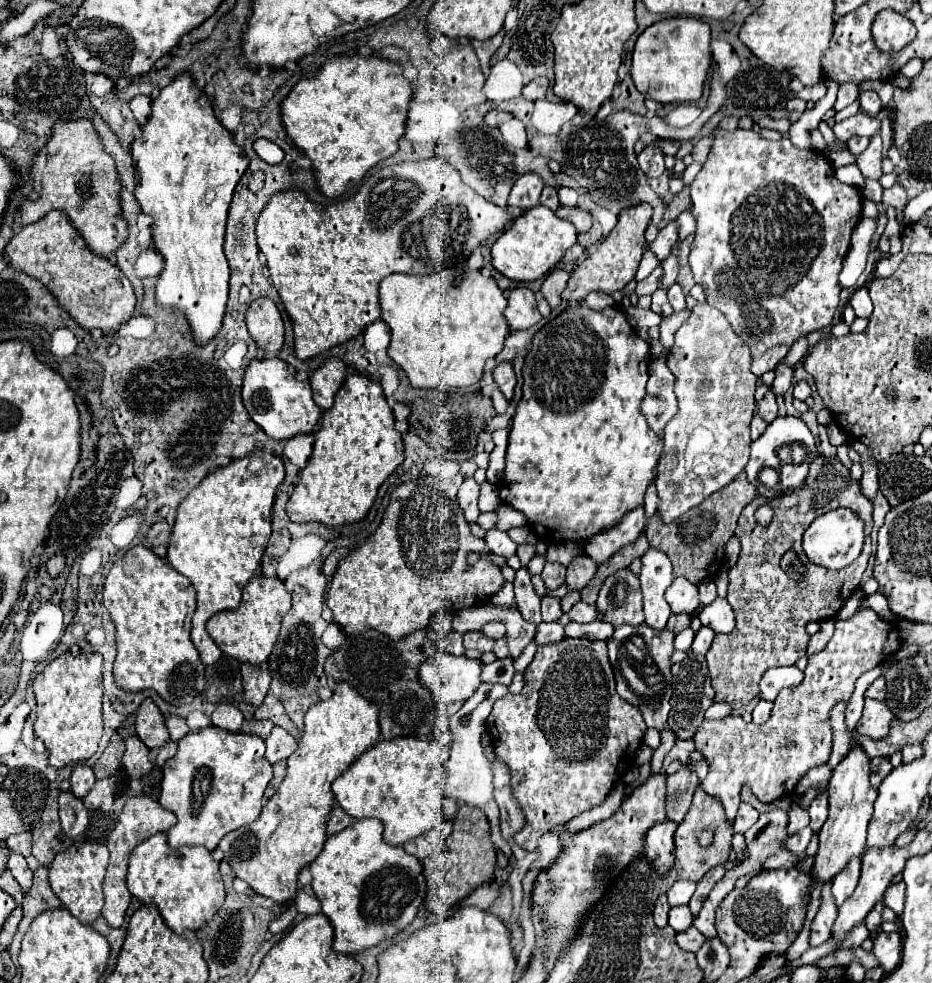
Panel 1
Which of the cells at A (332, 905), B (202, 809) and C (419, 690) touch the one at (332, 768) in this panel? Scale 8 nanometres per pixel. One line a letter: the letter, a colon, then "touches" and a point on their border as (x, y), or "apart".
A: touches (319, 852)
B: touches (242, 825)
C: touches (366, 698)

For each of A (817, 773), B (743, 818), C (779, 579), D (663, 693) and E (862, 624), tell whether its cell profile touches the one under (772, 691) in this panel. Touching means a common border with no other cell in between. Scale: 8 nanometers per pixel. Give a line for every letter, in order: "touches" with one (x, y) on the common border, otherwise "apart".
A: apart
B: apart
C: touches (769, 668)
D: apart
E: touches (791, 686)

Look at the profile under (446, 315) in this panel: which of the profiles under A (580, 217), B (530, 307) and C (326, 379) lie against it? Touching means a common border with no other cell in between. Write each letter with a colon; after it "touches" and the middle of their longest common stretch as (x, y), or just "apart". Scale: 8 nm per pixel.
A: apart
B: touches (504, 314)
C: apart

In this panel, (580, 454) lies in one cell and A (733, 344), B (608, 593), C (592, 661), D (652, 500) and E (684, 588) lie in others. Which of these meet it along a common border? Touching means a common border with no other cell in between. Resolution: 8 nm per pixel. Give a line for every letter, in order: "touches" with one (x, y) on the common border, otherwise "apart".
A: touches (658, 459)
B: apart
C: apart
D: touches (645, 491)
E: apart

